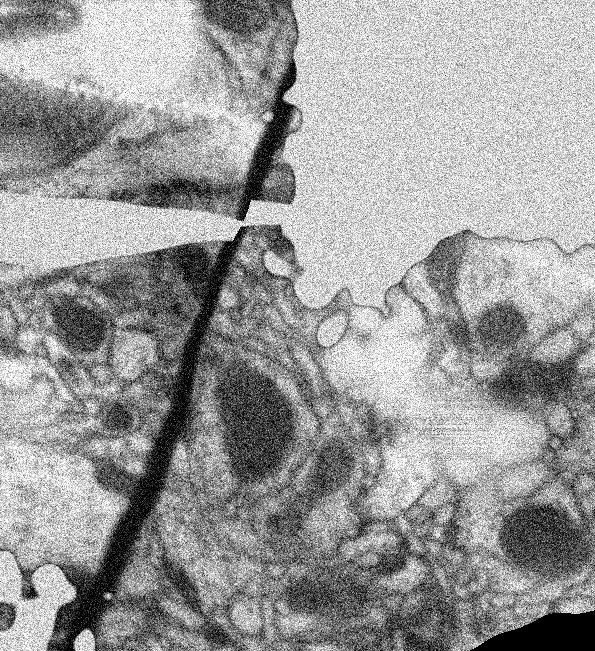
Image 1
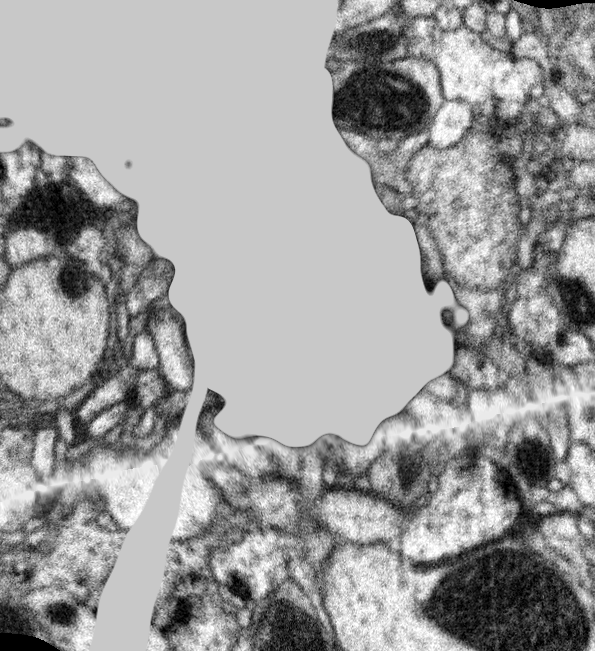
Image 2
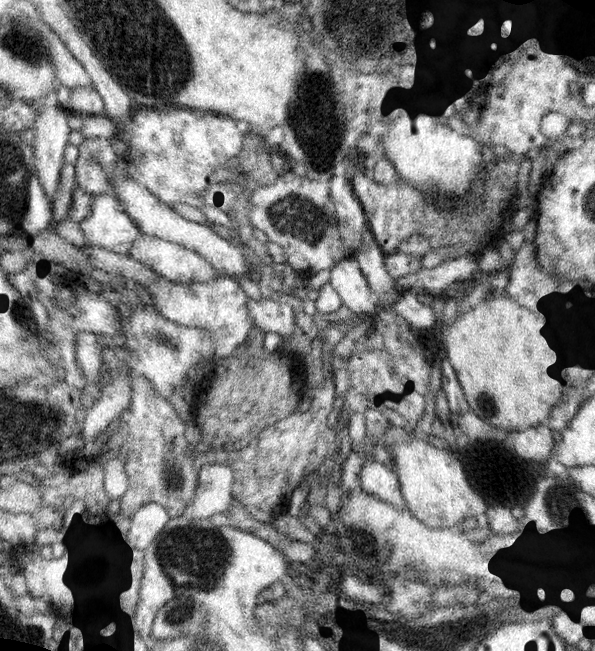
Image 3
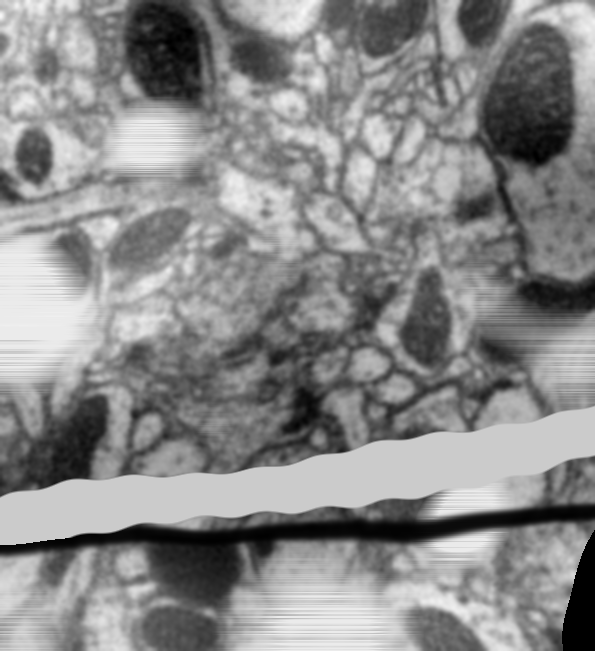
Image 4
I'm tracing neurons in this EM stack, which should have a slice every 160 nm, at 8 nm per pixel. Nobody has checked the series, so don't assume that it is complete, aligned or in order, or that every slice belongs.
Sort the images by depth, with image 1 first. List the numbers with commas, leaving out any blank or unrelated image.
1, 2, 3, 4

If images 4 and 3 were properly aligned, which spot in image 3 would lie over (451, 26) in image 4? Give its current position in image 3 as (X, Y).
(38, 87)

